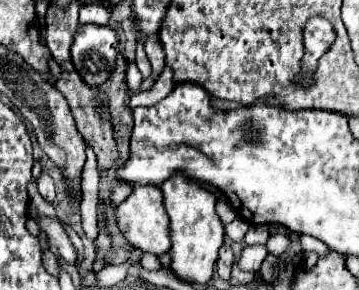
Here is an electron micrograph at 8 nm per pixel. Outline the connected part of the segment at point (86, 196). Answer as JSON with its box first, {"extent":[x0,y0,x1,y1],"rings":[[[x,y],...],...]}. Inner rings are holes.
{"extent":[80,143,100,241],"rings":[[[86,143],[86,162],[82,173],[83,199],[80,205],[82,228],[86,236],[94,241],[98,234],[97,204],[99,201],[98,184],[100,181],[97,169],[96,156],[91,147]]]}

